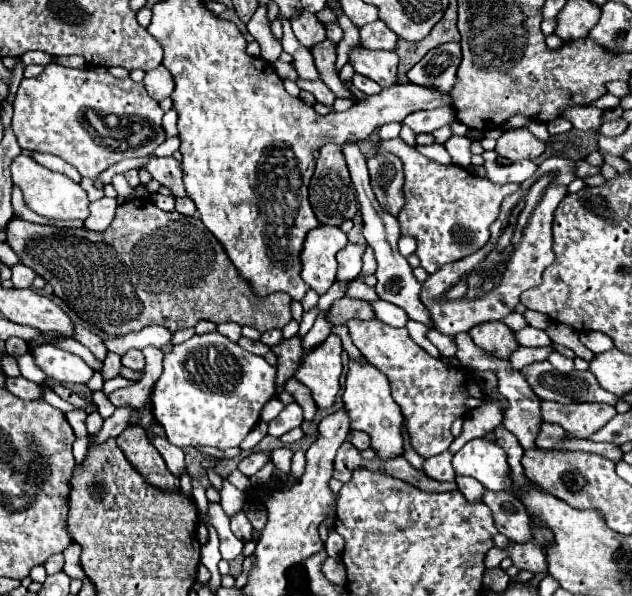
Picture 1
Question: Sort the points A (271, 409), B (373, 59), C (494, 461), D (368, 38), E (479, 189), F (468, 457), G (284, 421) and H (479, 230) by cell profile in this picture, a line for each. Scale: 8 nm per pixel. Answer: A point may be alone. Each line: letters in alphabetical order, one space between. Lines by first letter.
A
B
C F
D
E H
G

